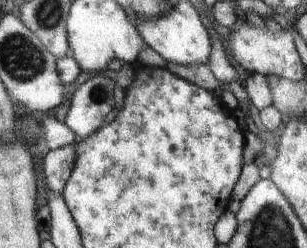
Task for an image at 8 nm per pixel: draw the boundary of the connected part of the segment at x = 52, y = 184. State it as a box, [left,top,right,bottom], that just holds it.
[44,145,77,194]

